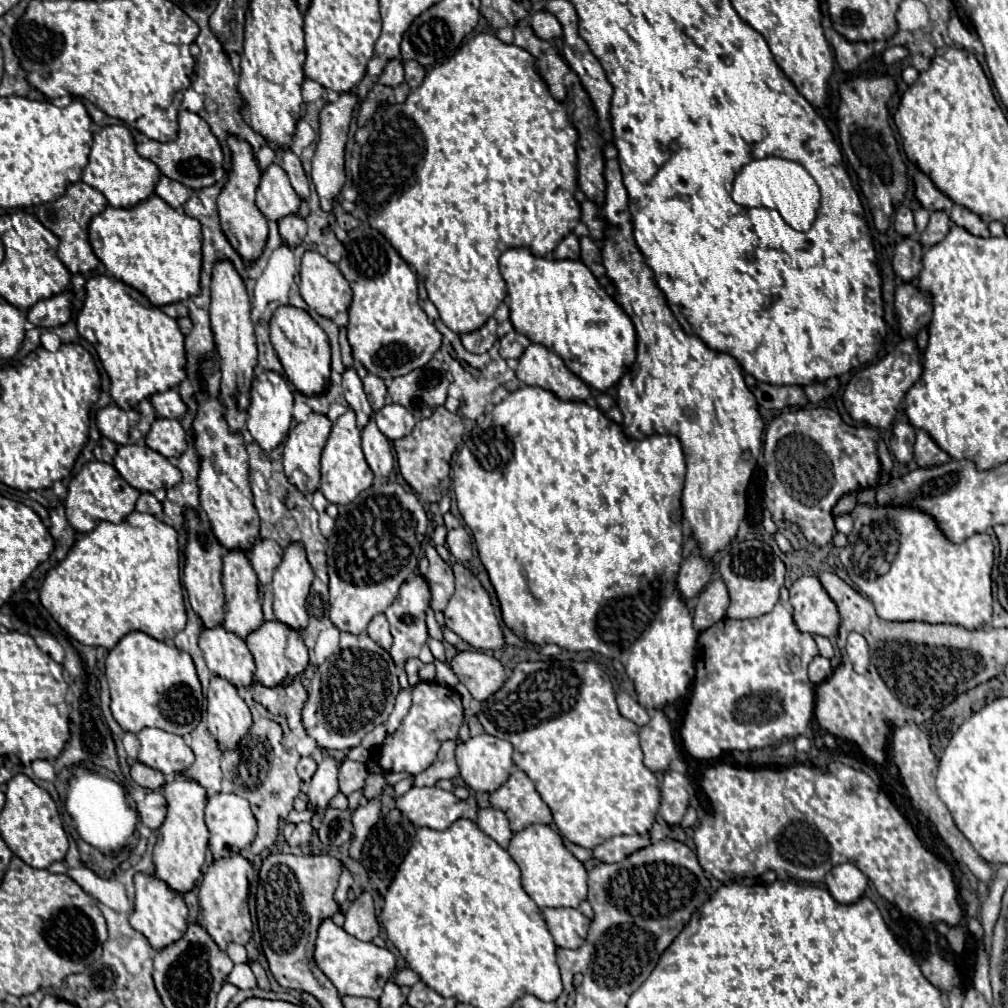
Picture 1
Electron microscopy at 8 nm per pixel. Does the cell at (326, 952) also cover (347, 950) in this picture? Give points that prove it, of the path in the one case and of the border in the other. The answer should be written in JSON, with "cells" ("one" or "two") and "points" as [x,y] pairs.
{"cells":"one","points":[[330,947]]}

